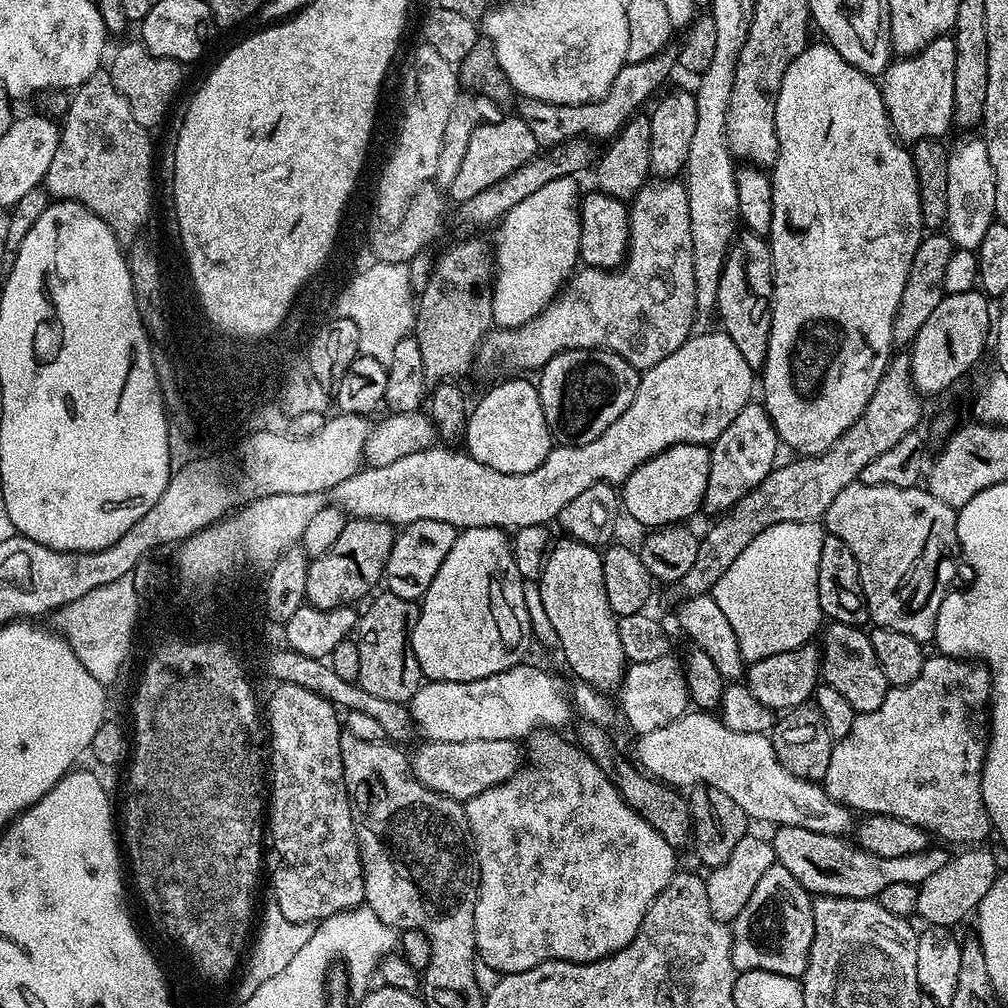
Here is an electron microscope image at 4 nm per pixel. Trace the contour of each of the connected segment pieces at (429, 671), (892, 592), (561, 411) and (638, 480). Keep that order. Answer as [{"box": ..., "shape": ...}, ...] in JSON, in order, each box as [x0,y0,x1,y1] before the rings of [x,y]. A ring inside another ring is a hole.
[{"box":[410,528,532,683],"shape":[[[472,528],[461,531],[456,537],[454,546],[450,546],[450,554],[446,554],[446,562],[438,566],[438,574],[434,574],[434,582],[430,582],[430,590],[426,590],[423,600],[418,604],[416,623],[410,629],[410,650],[418,658],[421,673],[429,681],[446,683],[470,683],[478,679],[498,675],[500,671],[510,671],[516,665],[525,663],[528,647],[532,644],[532,616],[528,613],[528,604],[524,601],[526,581],[520,576],[512,553],[512,541],[509,533],[503,528]]]},{"box":[822,482,960,642],"shape":[[[857,482],[850,486],[846,486],[846,490],[842,490],[842,494],[838,494],[838,498],[834,498],[834,502],[830,502],[830,510],[826,510],[826,514],[822,521],[823,527],[826,529],[827,535],[842,538],[846,542],[846,546],[850,546],[854,558],[858,558],[858,574],[862,578],[864,602],[868,609],[871,623],[875,625],[875,627],[898,630],[898,634],[910,634],[910,638],[914,638],[921,642],[931,641],[933,637],[935,637],[938,610],[942,606],[945,596],[948,595],[950,589],[953,587],[952,579],[956,576],[956,556],[958,560],[958,549],[960,548],[960,539],[956,533],[957,515],[957,509],[951,508],[946,502],[942,502],[938,498],[934,498],[932,492],[920,486],[915,488],[866,486],[865,484]]]},{"box":[538,348,641,446],"shape":[[[571,348],[550,358],[544,367],[539,369],[538,376],[542,414],[546,414],[553,441],[560,446],[582,446],[586,442],[594,442],[594,438],[598,438],[598,434],[602,434],[606,426],[622,418],[626,406],[634,402],[641,373],[618,354],[606,352],[603,348]]]},{"box":[622,444,711,529],"shape":[[[676,444],[673,448],[667,448],[665,452],[659,452],[651,456],[644,464],[639,464],[622,485],[622,508],[629,512],[640,524],[645,524],[645,529],[662,528],[665,524],[679,524],[688,522],[688,519],[697,511],[701,511],[706,486],[710,478],[711,451],[702,444]]]}]

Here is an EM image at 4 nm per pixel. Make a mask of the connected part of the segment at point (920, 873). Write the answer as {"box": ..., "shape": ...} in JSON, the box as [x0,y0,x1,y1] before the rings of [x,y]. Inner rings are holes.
{"box":[771,825,950,900],"shape":[[[779,825],[771,833],[772,849],[776,855],[776,863],[786,866],[794,878],[798,878],[801,886],[809,894],[821,896],[845,896],[855,900],[871,900],[879,897],[886,886],[897,882],[910,882],[920,885],[926,882],[936,871],[942,870],[950,859],[947,847],[929,846],[918,854],[906,854],[903,858],[878,858],[878,854],[870,854],[865,848],[849,842],[847,839],[830,834],[818,834],[814,830],[802,830],[802,826]]]}

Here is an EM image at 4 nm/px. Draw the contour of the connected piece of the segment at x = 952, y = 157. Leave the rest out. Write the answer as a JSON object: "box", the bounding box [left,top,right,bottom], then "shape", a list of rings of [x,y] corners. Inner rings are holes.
{"box":[946,135,996,249],"shape":[[[979,135],[951,145],[948,154],[948,177],[946,178],[946,206],[948,218],[946,234],[956,248],[979,249],[986,230],[996,220],[996,191],[994,170],[990,166],[990,154],[986,142]]]}

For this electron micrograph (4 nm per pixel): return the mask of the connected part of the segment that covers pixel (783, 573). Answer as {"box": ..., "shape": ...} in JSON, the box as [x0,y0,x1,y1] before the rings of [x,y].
{"box":[710,520,825,662],"shape":[[[815,520],[810,522],[782,522],[762,530],[734,563],[730,570],[718,578],[710,595],[718,604],[727,621],[737,635],[738,650],[745,662],[770,658],[774,654],[792,652],[796,648],[805,647],[808,640],[821,627],[822,613],[818,602],[818,558],[822,558],[822,542],[825,529]]]}

